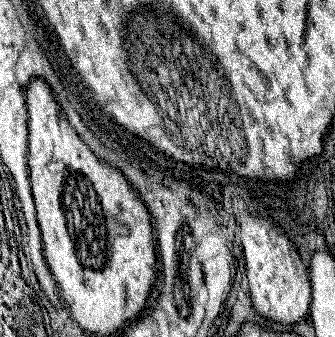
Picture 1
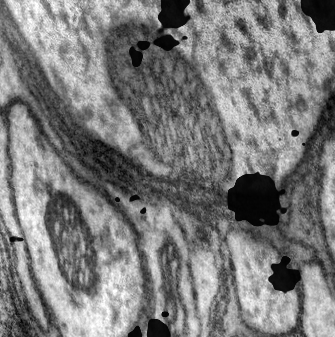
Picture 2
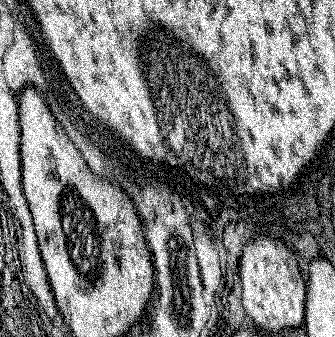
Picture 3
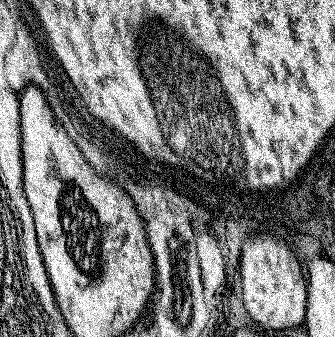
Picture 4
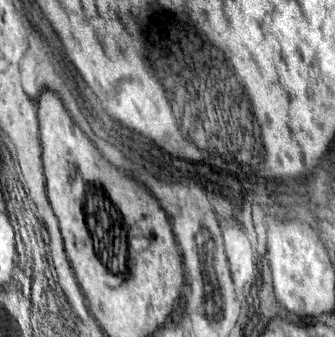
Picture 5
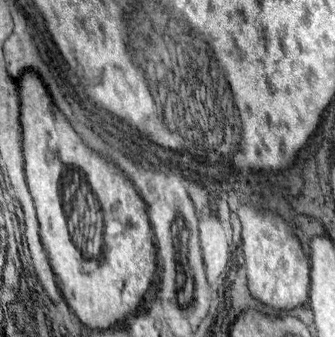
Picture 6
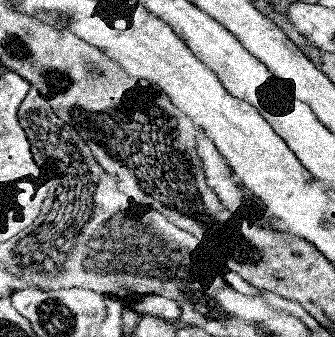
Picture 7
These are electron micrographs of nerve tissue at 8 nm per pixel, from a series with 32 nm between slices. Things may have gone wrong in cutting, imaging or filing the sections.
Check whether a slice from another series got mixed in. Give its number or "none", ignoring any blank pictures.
7

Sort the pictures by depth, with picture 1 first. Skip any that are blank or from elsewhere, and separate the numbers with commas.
1, 2, 6, 5, 4, 3

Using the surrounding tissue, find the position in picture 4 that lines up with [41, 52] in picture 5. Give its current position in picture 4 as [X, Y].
[29, 45]

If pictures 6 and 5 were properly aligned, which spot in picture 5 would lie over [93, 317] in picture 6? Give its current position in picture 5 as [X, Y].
[122, 331]

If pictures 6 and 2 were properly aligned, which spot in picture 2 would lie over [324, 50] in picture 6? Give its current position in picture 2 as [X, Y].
[310, 77]

